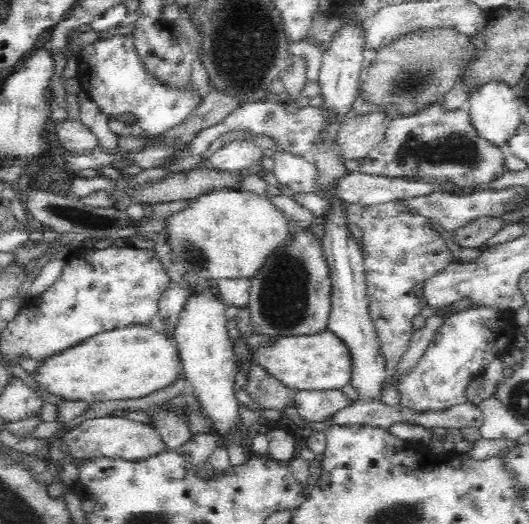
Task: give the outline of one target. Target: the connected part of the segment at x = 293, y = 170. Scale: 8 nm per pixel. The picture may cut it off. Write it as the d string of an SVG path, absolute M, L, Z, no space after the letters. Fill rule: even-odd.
M277 148L274 153L274 175L281 185L287 185L295 193L313 192L316 169L303 156Z

